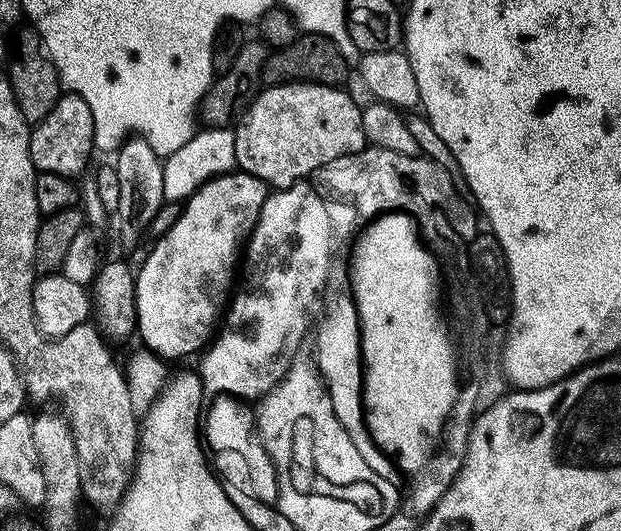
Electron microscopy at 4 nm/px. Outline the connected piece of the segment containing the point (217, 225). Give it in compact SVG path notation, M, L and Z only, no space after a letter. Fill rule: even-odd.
M240 169L228 175L214 175L194 191L197 192L189 200L184 200L175 225L171 225L171 229L153 243L155 245L150 249L149 256L142 261L141 268L138 266L135 271L137 335L145 342L142 344L148 350L164 361L185 359L188 355L195 354L202 346L201 351L214 338L219 320L230 302L231 292L235 287L233 270L236 267L238 270L243 244L252 234L260 211L271 194L264 181Z

